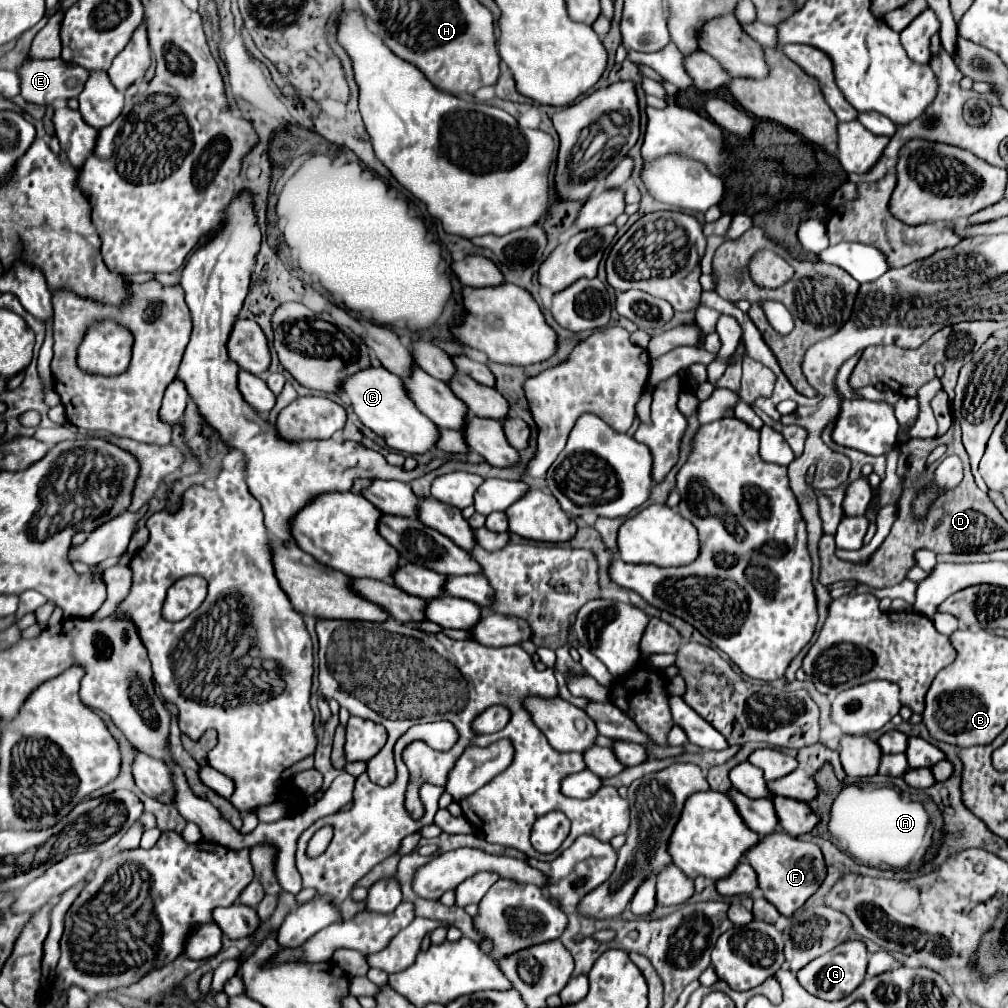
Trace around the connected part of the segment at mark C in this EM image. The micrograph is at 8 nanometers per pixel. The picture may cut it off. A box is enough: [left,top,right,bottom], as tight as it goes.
[340,367,440,453]

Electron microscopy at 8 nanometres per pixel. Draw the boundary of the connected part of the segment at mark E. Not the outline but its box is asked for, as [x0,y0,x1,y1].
[18,59,88,105]

